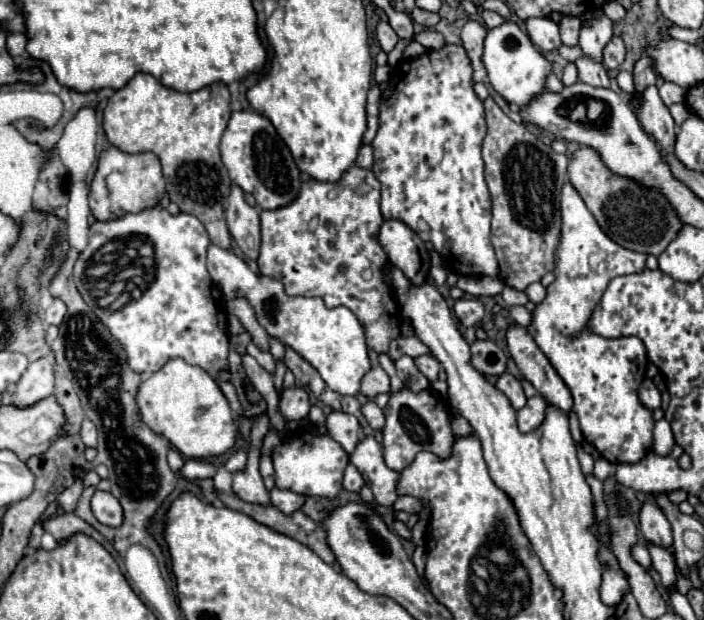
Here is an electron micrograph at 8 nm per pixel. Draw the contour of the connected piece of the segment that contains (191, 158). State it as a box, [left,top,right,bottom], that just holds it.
[103,73,231,249]

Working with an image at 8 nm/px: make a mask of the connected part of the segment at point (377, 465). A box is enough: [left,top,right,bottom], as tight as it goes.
[349,437,399,507]

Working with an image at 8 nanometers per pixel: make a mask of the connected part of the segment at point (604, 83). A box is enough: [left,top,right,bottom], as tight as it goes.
[575,57,609,87]

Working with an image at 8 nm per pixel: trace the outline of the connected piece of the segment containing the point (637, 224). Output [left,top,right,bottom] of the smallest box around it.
[567,147,683,257]

